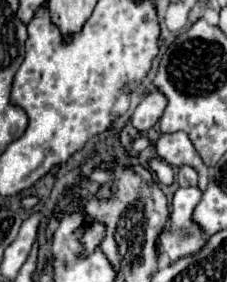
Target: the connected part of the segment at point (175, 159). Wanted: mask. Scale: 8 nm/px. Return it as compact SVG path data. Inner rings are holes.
M184 132L162 134L156 142L156 152L170 166L176 166L176 168L192 166L192 168L196 168L199 175L198 188L202 192L206 189L210 180L209 168L202 162L196 148L192 146L188 134L184 134Z

